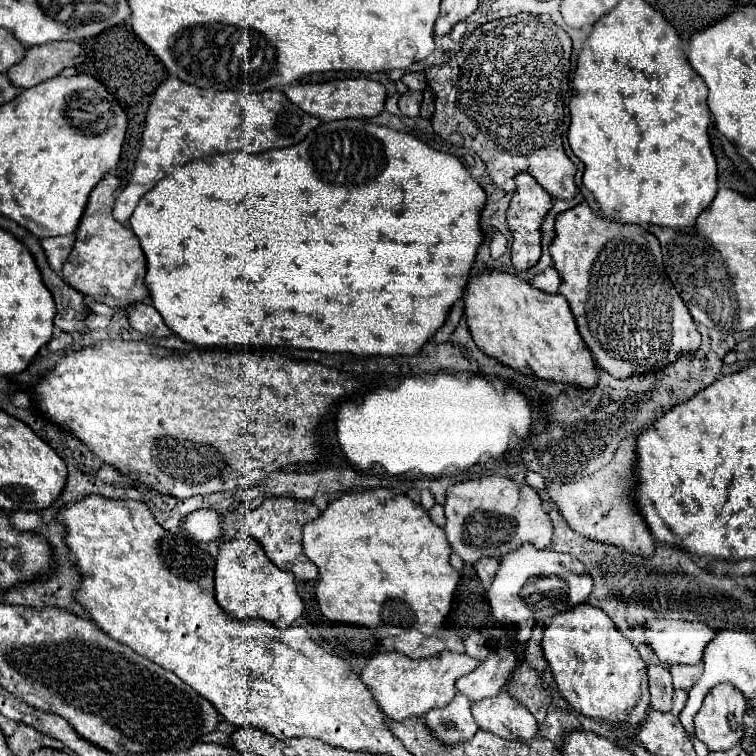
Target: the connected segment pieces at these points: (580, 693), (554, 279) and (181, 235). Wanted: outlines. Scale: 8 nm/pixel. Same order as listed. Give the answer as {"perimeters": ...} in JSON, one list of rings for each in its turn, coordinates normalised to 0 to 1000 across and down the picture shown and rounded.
{"perimeters":[[[[770,799],[751,810],[743,810],[733,820],[735,823],[725,833],[720,833],[717,860],[730,884],[738,915],[754,931],[754,937],[775,950],[794,952],[807,960],[849,960],[860,937],[860,915],[854,878],[847,870],[844,860],[836,854],[836,849],[812,828],[812,823],[796,807],[783,804],[780,799]]],[[[725,354],[725,357],[720,357],[717,362],[712,362],[706,368],[706,381],[717,384],[717,386],[735,389],[738,378],[741,378],[741,365],[738,365],[738,360],[733,354]]],[[[460,156],[423,164],[392,193],[352,198],[349,204],[286,204],[235,220],[188,259],[172,288],[172,299],[193,339],[193,378],[198,384],[201,402],[214,415],[220,431],[246,452],[265,460],[384,458],[397,463],[460,466],[474,471],[545,471],[590,426],[598,402],[614,392],[614,378],[619,376],[632,328],[640,320],[640,310],[635,304],[635,280],[640,278],[640,270],[643,254],[603,206],[574,198],[537,175],[516,172],[487,159]]]]}

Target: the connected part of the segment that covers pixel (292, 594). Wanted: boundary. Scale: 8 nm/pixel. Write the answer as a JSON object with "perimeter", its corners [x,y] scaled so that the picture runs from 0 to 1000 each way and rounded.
{"perimeter":[[[331,706],[291,720],[283,772],[288,799],[315,817],[347,817],[365,831],[381,831],[402,810],[402,796],[392,783],[389,762],[360,746],[349,733],[349,725]]]}

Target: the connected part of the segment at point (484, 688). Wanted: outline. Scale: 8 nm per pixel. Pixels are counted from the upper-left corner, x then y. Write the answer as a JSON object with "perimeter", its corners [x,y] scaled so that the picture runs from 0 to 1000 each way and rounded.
{"perimeter":[[[672,857],[653,860],[646,865],[646,870],[638,878],[632,878],[630,886],[603,899],[603,913],[619,921],[622,926],[656,921],[667,910],[675,886],[680,881],[683,881],[683,868]]]}

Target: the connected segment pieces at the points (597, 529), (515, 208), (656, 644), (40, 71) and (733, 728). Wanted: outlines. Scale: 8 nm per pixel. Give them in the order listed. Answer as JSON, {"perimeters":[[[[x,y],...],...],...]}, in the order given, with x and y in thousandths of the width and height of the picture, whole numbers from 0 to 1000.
{"perimeters":[[[[847,571],[831,574],[820,593],[815,595],[815,603],[804,616],[786,624],[783,630],[775,630],[772,635],[765,635],[759,640],[733,640],[722,638],[722,653],[733,661],[733,667],[741,672],[749,690],[772,709],[780,709],[786,714],[807,717],[828,730],[860,735],[865,730],[865,712],[849,685],[844,680],[839,664],[839,646],[841,646],[841,579]]],[[[685,230],[680,238],[683,238],[685,251],[680,254],[680,262],[675,267],[669,288],[672,288],[672,302],[680,312],[677,349],[685,360],[696,360],[698,354],[704,354],[714,344],[714,299],[717,299],[720,286],[730,275],[733,265],[714,243],[709,243],[709,238],[701,230]]],[[[865,820],[852,831],[854,849],[881,878],[926,878],[934,852],[944,844],[947,831],[931,823]]],[[[103,56],[85,58],[58,58],[34,66],[29,82],[11,93],[11,103],[24,116],[42,116],[63,103],[77,101],[90,87],[103,87],[114,77]]],[[[955,902],[955,905],[944,907],[934,918],[929,937],[918,947],[921,976],[929,979],[937,987],[937,992],[963,992],[963,989],[968,989],[981,976],[981,968],[984,968],[981,947],[984,947],[984,942],[987,942],[987,923],[976,915],[976,910],[971,905]]]]}

